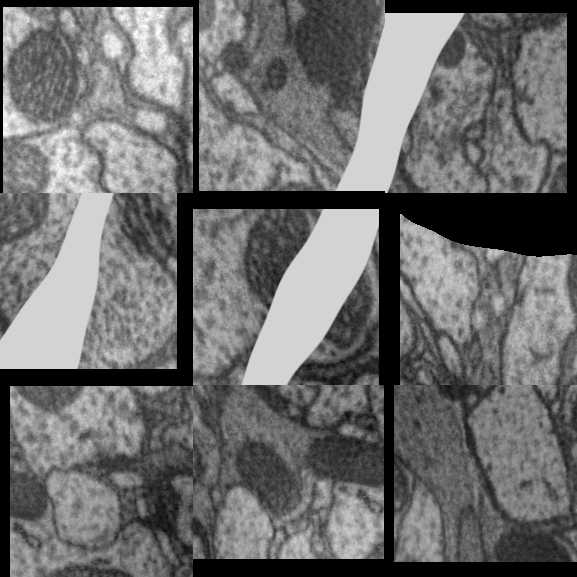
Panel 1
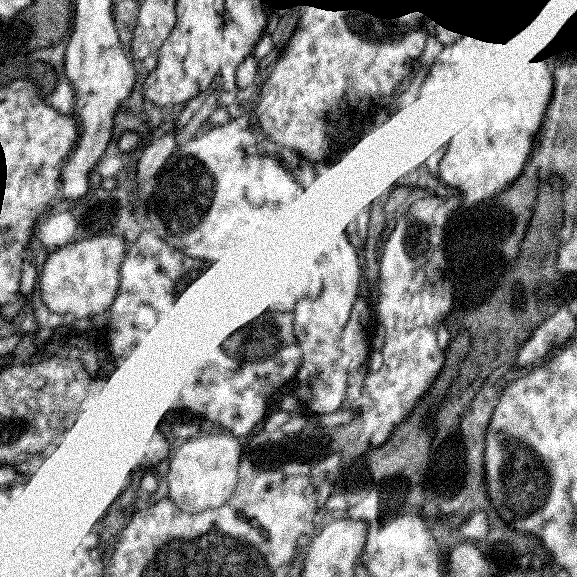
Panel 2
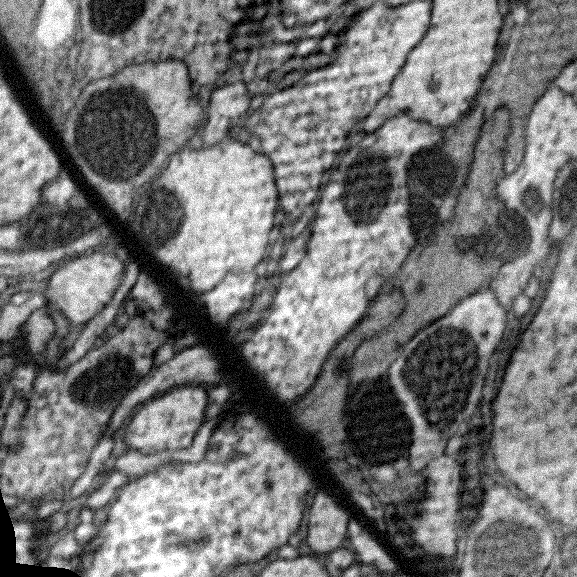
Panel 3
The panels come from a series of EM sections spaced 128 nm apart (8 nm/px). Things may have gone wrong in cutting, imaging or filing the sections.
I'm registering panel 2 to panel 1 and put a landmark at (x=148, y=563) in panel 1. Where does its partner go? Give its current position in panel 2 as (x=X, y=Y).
(x=142, y=524)

